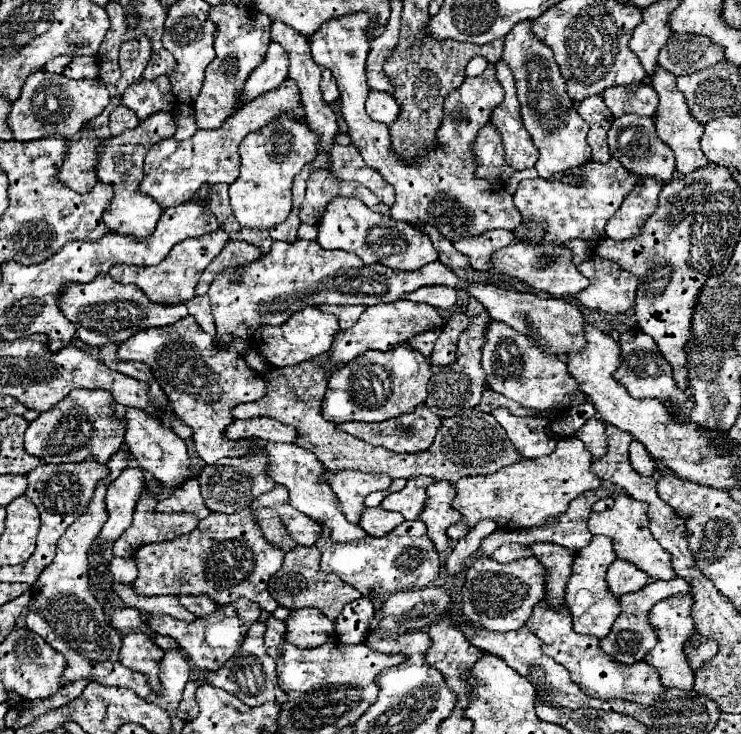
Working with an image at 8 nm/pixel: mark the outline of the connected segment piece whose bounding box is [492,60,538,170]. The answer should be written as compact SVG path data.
M504 60L496 64L496 80L502 84L506 96L502 104L492 114L492 124L500 130L502 142L504 142L504 160L514 170L532 168L538 160L538 150L534 142L528 138L528 132L524 130L522 118L520 118L520 106L516 98L516 84L512 78L512 72Z

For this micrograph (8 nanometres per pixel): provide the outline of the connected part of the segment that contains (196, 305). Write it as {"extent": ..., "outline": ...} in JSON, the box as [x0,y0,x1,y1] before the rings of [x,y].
{"extent":[184,296,216,338],"outline":[[[194,296],[192,300],[184,302],[188,312],[196,318],[196,322],[202,326],[204,332],[208,332],[212,338],[216,338],[216,332],[214,332],[214,318],[212,318],[212,312],[210,312],[210,300],[208,296]]]}

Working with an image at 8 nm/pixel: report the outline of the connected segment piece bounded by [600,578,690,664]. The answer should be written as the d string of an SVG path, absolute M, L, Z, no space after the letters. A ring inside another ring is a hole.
M672 578L672 580L654 580L652 584L646 584L642 590L638 592L632 592L632 594L624 594L620 596L620 616L616 618L616 622L612 624L612 630L606 638L600 640L600 648L614 658L614 662L620 662L620 664L634 664L634 662L640 662L644 658L644 654L648 654L648 650L656 644L656 632L648 626L648 610L660 602L660 598L668 598L672 594L678 594L678 592L690 592L690 586L688 582L684 584L680 578Z

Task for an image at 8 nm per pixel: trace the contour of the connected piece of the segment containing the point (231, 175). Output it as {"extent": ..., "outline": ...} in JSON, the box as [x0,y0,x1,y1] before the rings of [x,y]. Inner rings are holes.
{"extent":[140,78,306,208],"outline":[[[290,78],[282,82],[276,90],[246,102],[232,118],[224,122],[224,126],[216,130],[198,130],[192,138],[184,142],[168,138],[160,142],[160,146],[154,146],[148,152],[148,158],[144,162],[144,180],[140,184],[140,190],[152,196],[160,206],[172,208],[172,206],[188,202],[206,184],[212,186],[218,182],[224,182],[224,184],[236,182],[238,168],[240,168],[238,146],[242,144],[244,136],[268,126],[272,120],[280,118],[280,114],[288,114],[290,118],[298,122],[306,122],[300,88]]]}

